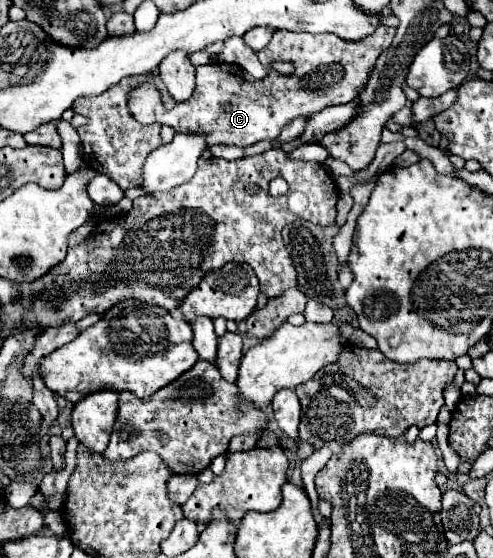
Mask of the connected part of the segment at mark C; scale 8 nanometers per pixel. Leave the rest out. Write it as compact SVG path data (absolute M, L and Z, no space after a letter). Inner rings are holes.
M378 26L374 30L374 34L368 34L356 42L352 40L344 40L336 34L296 34L296 32L282 32L276 30L274 32L274 40L270 42L270 46L266 46L264 50L256 52L258 60L262 62L262 66L266 68L266 78L262 80L254 80L248 78L246 72L240 66L232 66L232 64L204 64L196 68L196 90L192 94L190 100L176 104L172 110L166 110L160 118L160 124L166 124L170 128L174 128L174 132L184 132L184 134L202 134L206 144L226 144L226 146L250 146L256 144L260 140L274 140L282 128L292 122L294 118L306 118L314 112L320 112L326 106L336 106L336 104L348 104L352 102L358 92L362 92L370 68L374 66L376 56L382 54L384 48L390 46L392 38L394 38L396 28L388 28L388 26ZM276 60L282 62L290 62L296 70L290 76L278 74L272 64Z

